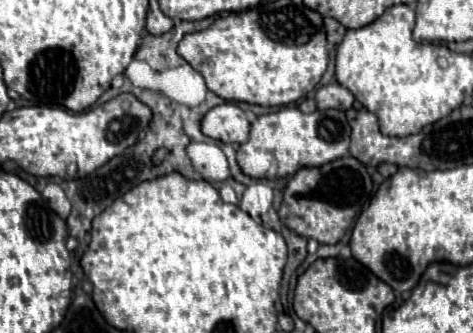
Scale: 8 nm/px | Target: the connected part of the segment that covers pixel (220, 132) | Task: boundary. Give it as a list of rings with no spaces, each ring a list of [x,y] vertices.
[[[225,102],[201,118],[201,132],[225,144],[243,144],[249,136],[249,122],[241,108]]]

